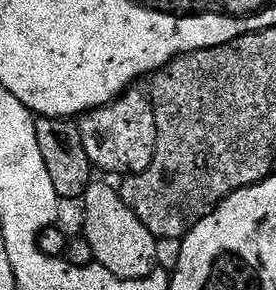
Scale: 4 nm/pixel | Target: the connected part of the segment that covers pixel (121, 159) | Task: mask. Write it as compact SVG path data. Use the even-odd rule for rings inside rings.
M129 89L118 96L113 103L89 111L78 119L82 133L82 145L86 149L86 157L90 157L93 168L97 172L105 171L108 175L140 175L150 169L150 161L154 161L156 142L158 141L158 125L154 117L151 98L137 89Z

